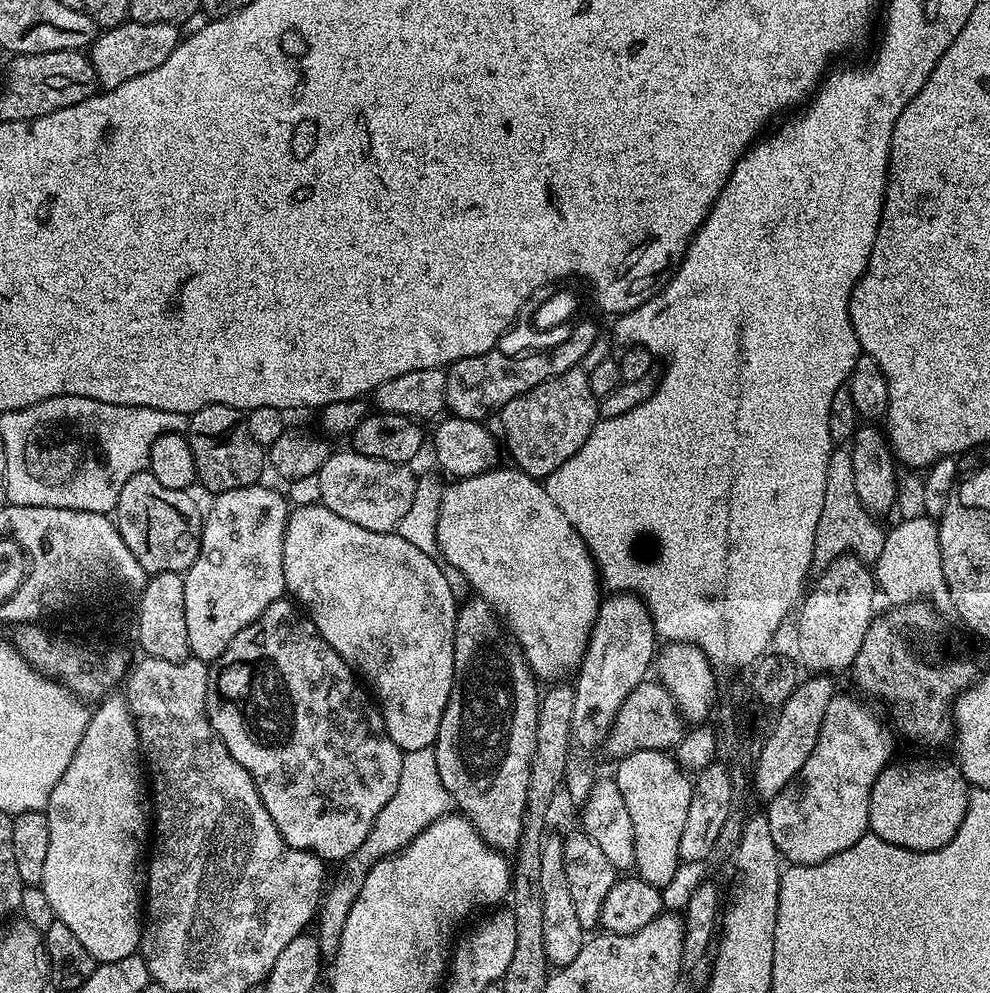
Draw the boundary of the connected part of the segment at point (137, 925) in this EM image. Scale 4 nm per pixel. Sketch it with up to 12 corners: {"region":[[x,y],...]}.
{"region":[[90,722],[42,885],[93,960],[140,947],[150,792],[135,724]]}

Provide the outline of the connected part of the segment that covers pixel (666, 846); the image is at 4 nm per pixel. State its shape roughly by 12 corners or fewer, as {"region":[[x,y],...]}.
{"region":[[631,752],[614,773],[634,822],[635,871],[664,890],[691,779],[668,752]]}

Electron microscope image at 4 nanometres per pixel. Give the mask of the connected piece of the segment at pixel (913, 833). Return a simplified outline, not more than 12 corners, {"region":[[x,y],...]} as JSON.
{"region":[[889,763],[871,835],[933,852],[958,834],[970,785],[955,763]]}

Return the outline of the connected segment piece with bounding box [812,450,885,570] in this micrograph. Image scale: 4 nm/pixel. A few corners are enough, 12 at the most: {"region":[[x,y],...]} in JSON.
{"region":[[851,451],[826,466],[812,562],[874,562],[885,531],[854,490]]}

